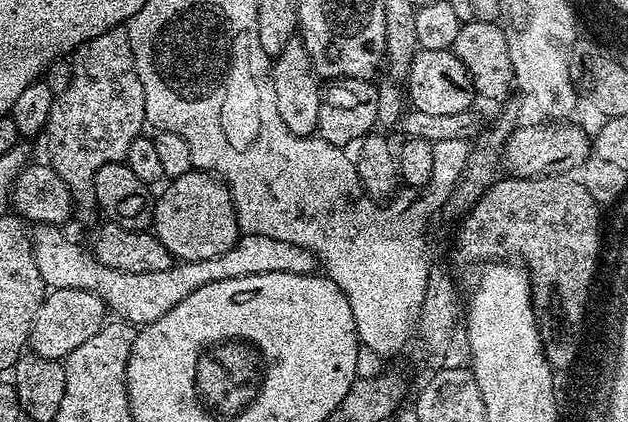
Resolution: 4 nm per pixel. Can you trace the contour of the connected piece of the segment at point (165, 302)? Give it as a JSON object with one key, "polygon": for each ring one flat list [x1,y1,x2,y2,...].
{"polygon":[[58,226,34,227,31,234,31,254,35,257,37,272,41,272,44,287,51,290,77,288,92,290,107,306,116,319,142,328,161,320,169,308,177,308,185,296,221,280,233,280,241,276,261,276,265,272,293,272,294,274,314,274,317,270,315,254,309,248,288,244,285,240,273,240,273,236,243,234,229,252,221,252,219,258,176,261,162,272,121,272,98,262,92,253,82,250,71,238,63,235]]}

